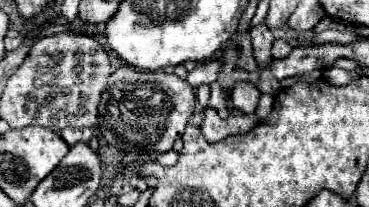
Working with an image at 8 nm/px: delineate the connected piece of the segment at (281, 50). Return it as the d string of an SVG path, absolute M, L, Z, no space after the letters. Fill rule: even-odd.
M276 39L274 45L272 45L272 57L274 59L282 59L282 57L288 57L292 51L292 45L286 43L284 39Z

